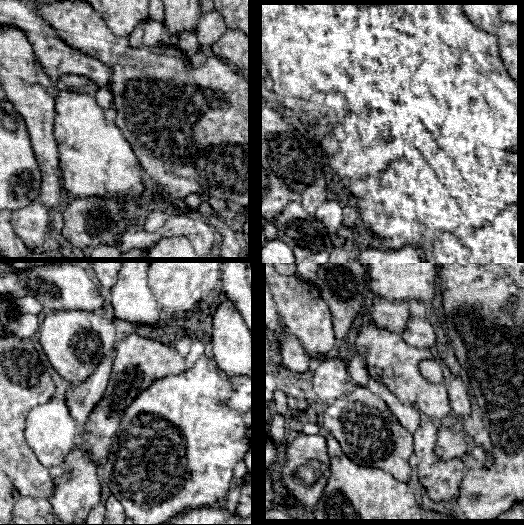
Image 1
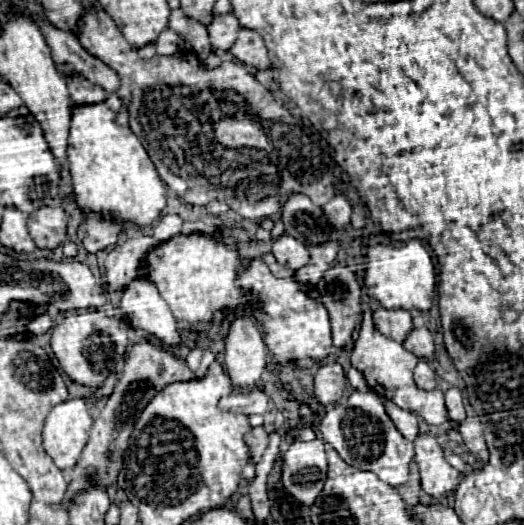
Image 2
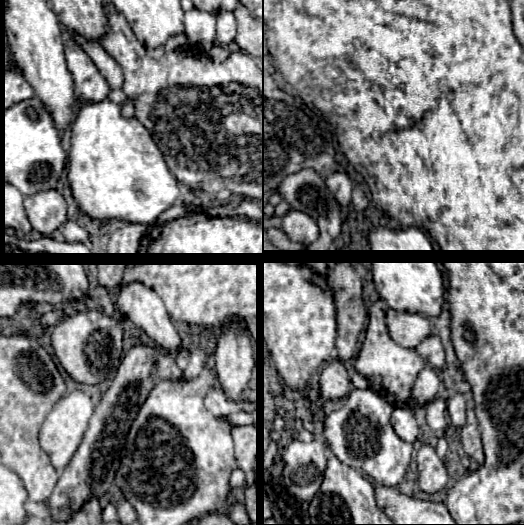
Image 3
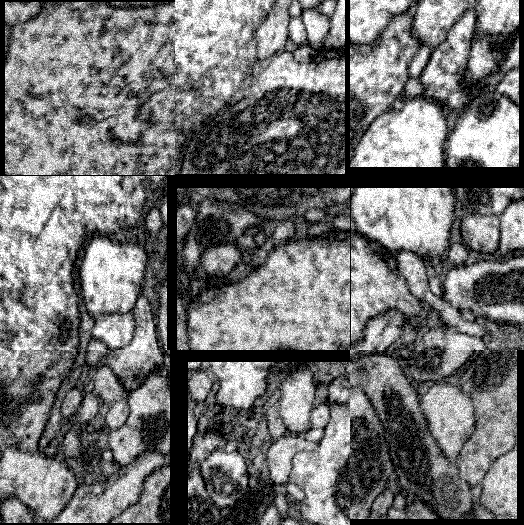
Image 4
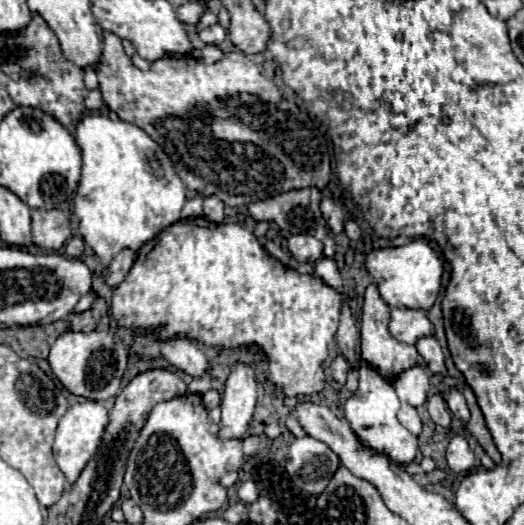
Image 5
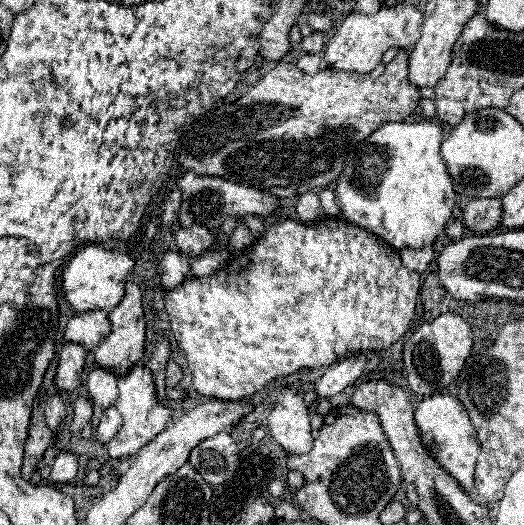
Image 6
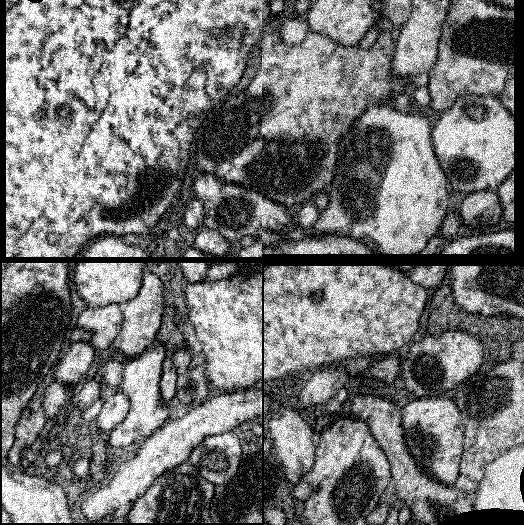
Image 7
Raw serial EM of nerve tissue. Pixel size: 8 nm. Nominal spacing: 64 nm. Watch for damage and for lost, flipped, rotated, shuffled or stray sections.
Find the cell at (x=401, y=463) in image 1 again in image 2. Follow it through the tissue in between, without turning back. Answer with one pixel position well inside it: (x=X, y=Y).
(x=363, y=435)

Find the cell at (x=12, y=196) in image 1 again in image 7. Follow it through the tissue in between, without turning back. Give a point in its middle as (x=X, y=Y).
(x=478, y=143)

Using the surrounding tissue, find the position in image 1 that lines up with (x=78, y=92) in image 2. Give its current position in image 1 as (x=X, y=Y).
(x=64, y=86)

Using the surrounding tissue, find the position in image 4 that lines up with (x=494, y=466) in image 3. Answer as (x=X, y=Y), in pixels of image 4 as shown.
(x=29, y=451)

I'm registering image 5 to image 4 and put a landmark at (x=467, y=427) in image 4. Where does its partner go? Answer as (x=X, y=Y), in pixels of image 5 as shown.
(x=55, y=447)

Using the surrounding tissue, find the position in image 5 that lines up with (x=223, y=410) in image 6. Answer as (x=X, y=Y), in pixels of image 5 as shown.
(x=302, y=408)

